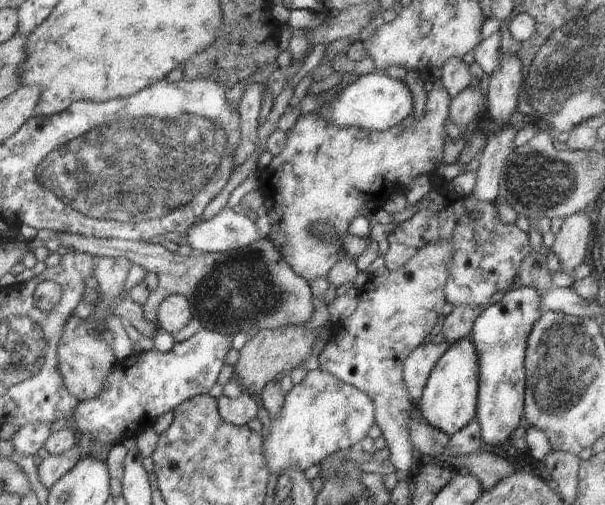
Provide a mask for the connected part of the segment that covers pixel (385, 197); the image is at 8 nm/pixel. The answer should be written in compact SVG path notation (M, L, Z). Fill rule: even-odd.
M440 81L434 84L433 90L426 96L425 116L421 120L413 120L405 128L398 125L384 132L355 128L339 130L319 116L307 114L300 115L293 127L285 132L285 148L258 174L258 182L259 190L264 196L264 212L269 216L271 228L275 226L285 234L282 256L299 277L307 282L326 278L331 268L348 255L347 250L342 248L342 240L349 235L350 222L360 216L360 210L364 206L369 210L382 208L392 195L406 193L411 188L411 182L418 176L435 175L439 168L437 164L446 161L449 139L445 122L449 119L451 99ZM315 222L331 222L335 240L321 242L312 236L309 226Z

